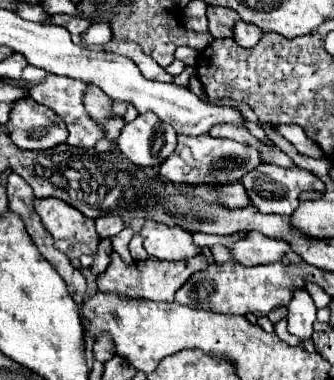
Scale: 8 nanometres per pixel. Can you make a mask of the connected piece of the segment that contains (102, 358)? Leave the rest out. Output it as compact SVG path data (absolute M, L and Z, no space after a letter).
M110 336L98 338L98 342L94 342L92 352L94 352L94 358L96 358L98 362L106 364L106 362L110 360L110 356L112 356L112 352L110 352Z

